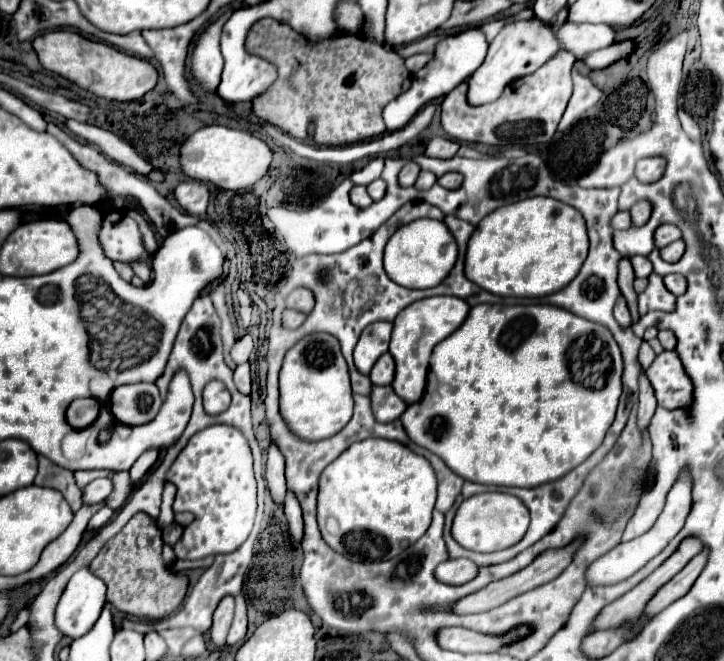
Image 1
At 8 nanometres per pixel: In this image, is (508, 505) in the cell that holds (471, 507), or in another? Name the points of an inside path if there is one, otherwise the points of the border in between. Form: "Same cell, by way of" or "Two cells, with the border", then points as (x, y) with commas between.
Same cell, by way of (489, 506)

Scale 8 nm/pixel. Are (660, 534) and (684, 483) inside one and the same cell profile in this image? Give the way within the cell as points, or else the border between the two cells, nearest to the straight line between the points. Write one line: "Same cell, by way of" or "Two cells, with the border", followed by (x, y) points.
Same cell, by way of (671, 509)

